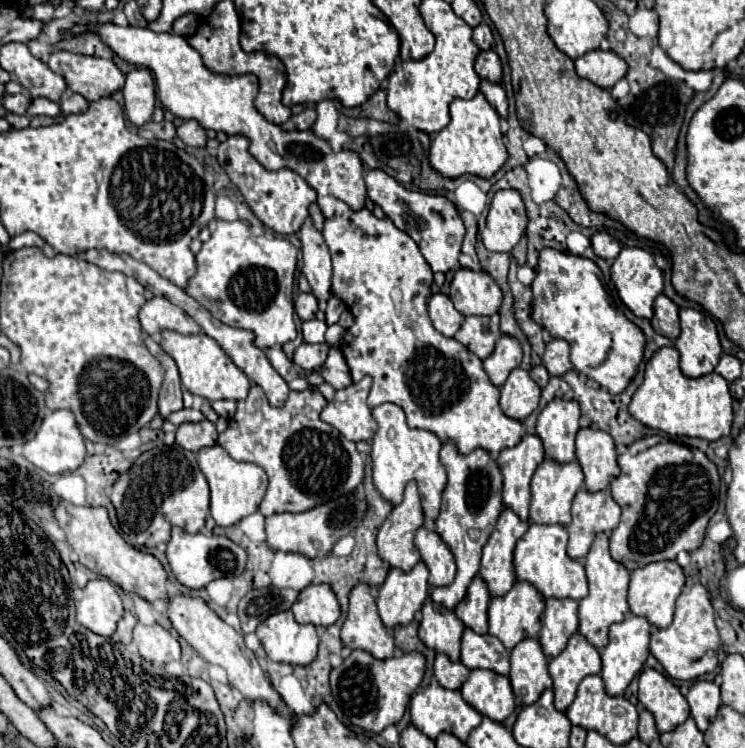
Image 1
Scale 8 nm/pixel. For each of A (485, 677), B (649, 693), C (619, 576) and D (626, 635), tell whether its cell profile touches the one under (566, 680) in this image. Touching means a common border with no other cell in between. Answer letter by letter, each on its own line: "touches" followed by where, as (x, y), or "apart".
A: apart
B: apart
C: touches (588, 641)
D: touches (601, 662)

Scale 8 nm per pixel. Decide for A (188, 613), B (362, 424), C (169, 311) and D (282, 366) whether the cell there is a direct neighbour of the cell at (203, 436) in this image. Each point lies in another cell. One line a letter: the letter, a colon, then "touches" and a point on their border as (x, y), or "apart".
A: apart
B: apart
C: apart
D: apart

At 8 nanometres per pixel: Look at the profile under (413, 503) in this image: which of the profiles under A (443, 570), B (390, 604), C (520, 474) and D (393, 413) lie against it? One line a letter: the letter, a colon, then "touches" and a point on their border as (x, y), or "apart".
A: touches (414, 542)
B: touches (404, 571)
C: apart
D: touches (419, 498)

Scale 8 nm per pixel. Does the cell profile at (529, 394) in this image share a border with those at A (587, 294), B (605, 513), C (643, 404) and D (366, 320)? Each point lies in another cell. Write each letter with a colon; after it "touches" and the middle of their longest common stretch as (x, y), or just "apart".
A: apart
B: apart
C: apart
D: touches (503, 411)

